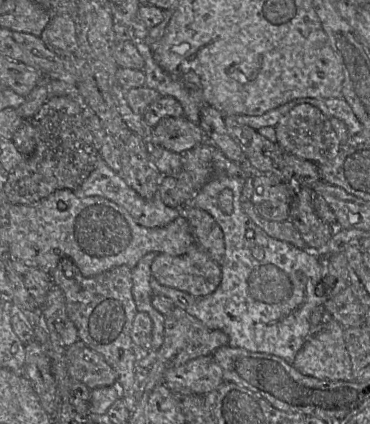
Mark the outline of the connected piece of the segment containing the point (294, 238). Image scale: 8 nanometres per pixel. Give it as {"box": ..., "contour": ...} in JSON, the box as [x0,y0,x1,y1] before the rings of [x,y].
{"box":[242,200,308,249],"contour":[[[250,200],[242,203],[242,209],[254,224],[261,228],[270,237],[289,243],[298,249],[308,249],[300,232],[291,221],[275,222],[264,219],[256,212]]]}

